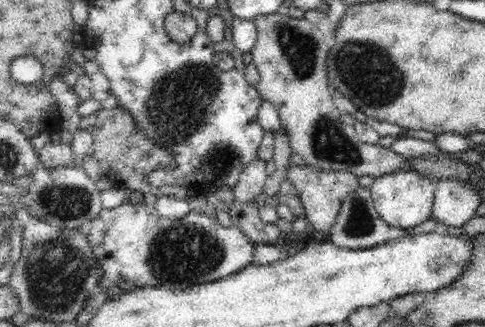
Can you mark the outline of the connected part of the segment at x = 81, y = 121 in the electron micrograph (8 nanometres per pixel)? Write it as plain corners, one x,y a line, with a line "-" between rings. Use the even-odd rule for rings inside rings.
124,107
102,108
88,116
81,116
78,118
78,127
79,130
85,130
93,136
93,156
98,159
102,176
105,175
114,187
130,190
144,199
155,199
164,195
164,192
177,194
178,190
174,189
175,187
156,188
147,183
144,176
157,168
168,168
173,163
173,156
168,150
159,148
152,139
148,139
148,135
144,135
140,127
136,127
132,116
124,110

